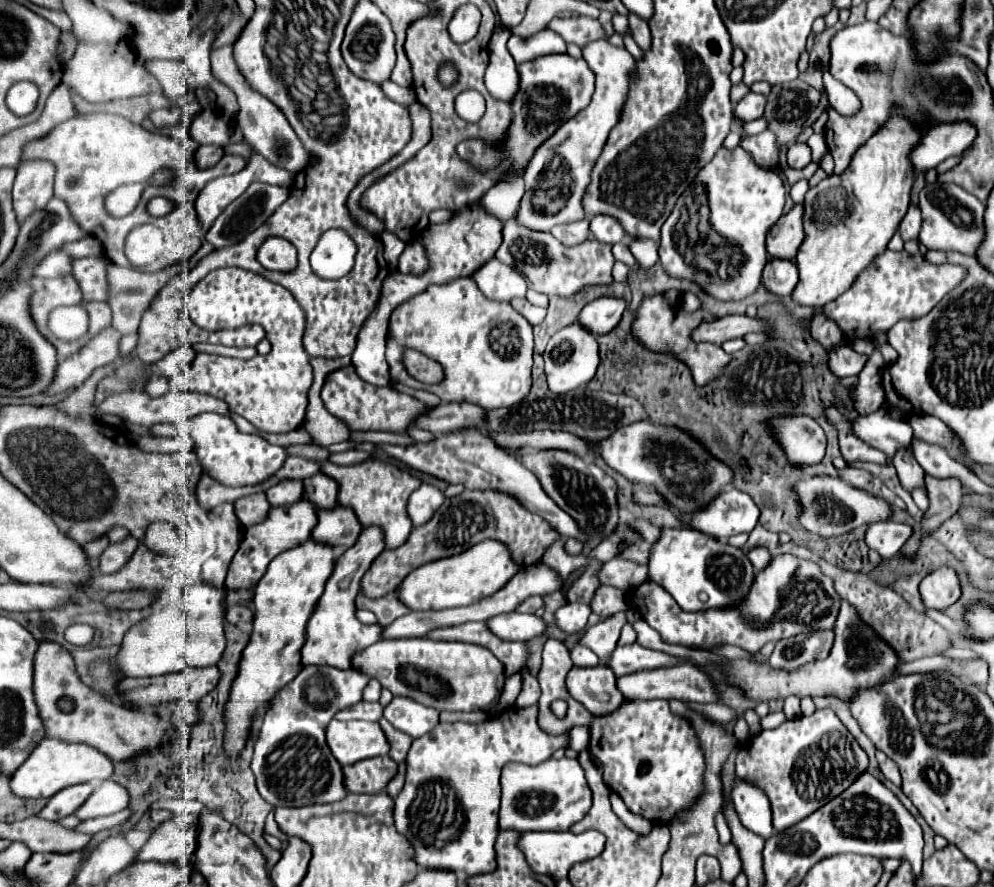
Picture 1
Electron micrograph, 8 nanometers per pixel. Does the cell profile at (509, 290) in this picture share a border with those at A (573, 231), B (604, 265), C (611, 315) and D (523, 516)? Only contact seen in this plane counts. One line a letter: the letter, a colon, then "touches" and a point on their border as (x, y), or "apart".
A: apart
B: touches (513, 269)
C: apart
D: apart

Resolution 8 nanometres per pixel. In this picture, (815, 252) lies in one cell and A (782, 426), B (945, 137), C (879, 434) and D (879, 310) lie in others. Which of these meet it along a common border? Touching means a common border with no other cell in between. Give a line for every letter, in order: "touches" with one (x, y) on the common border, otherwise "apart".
A: apart
B: touches (910, 152)
C: apart
D: touches (854, 280)

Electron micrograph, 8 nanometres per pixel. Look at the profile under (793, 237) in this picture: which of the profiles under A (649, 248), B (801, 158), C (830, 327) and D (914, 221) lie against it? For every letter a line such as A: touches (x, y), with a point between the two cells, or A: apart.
A: apart
B: apart
C: apart
D: apart

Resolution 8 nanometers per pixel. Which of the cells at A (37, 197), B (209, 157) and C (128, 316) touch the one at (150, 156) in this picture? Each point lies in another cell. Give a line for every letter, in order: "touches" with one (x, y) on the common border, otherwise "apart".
A: touches (50, 163)
B: touches (207, 167)
C: touches (169, 265)

